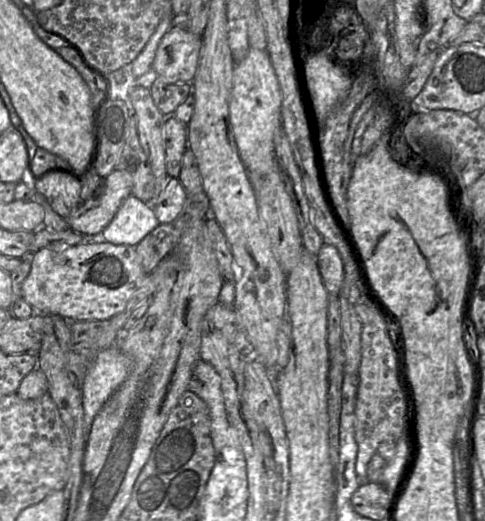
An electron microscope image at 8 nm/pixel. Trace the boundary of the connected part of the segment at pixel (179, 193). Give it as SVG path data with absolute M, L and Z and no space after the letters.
M169 178L154 206L160 224L173 222L183 210L187 192L177 178Z

